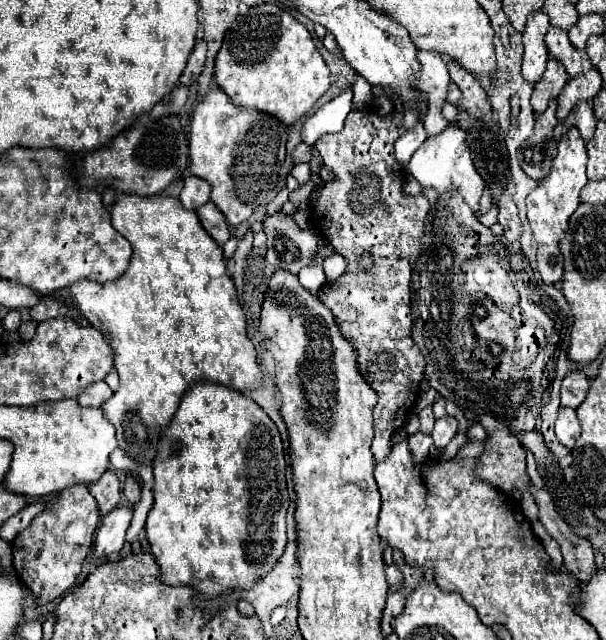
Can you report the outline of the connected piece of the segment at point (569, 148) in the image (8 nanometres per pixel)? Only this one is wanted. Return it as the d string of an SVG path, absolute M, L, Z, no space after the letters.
M572 127L564 135L564 139L558 143L558 155L552 161L550 175L546 179L542 179L538 183L538 187L526 199L528 221L530 221L530 227L532 227L532 235L540 243L540 249L538 249L538 271L540 271L542 281L546 285L558 285L560 279L562 279L562 255L560 255L558 243L560 243L562 235L566 233L570 215L580 205L578 195L580 195L580 189L588 181L586 174L587 161L586 143L578 135L578 129Z

